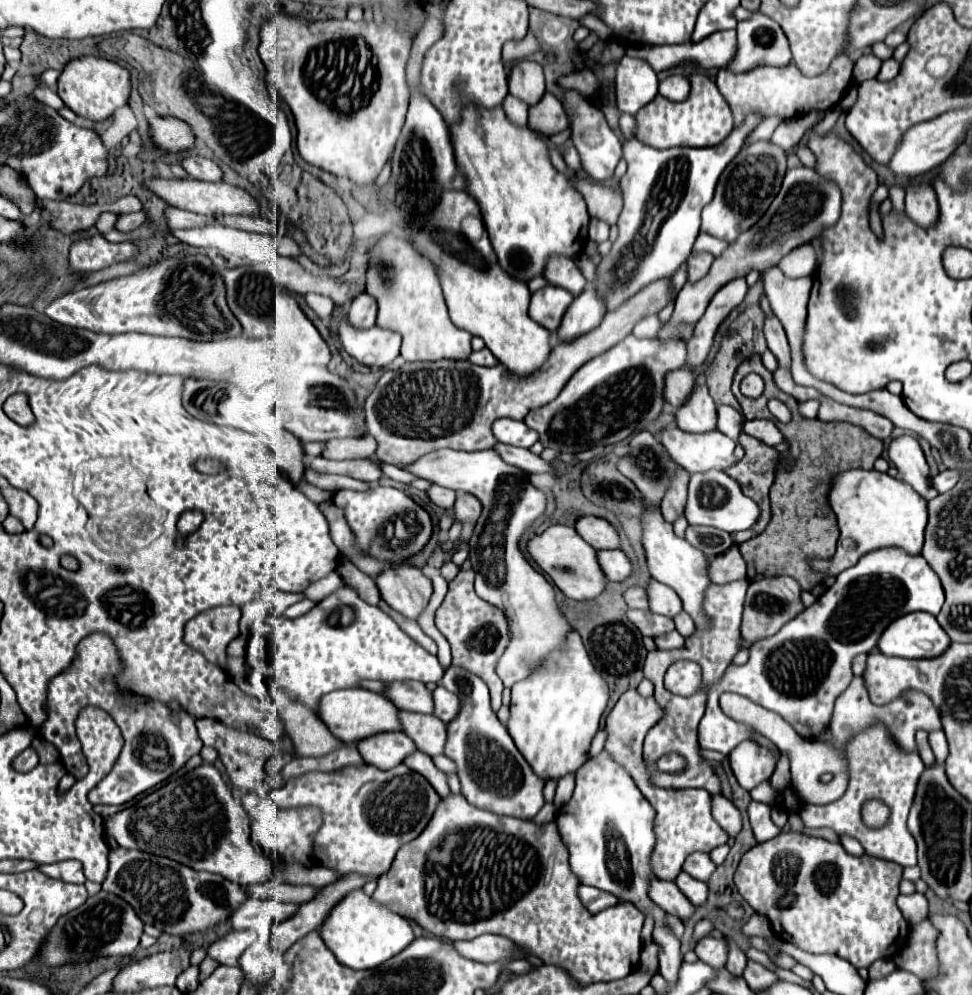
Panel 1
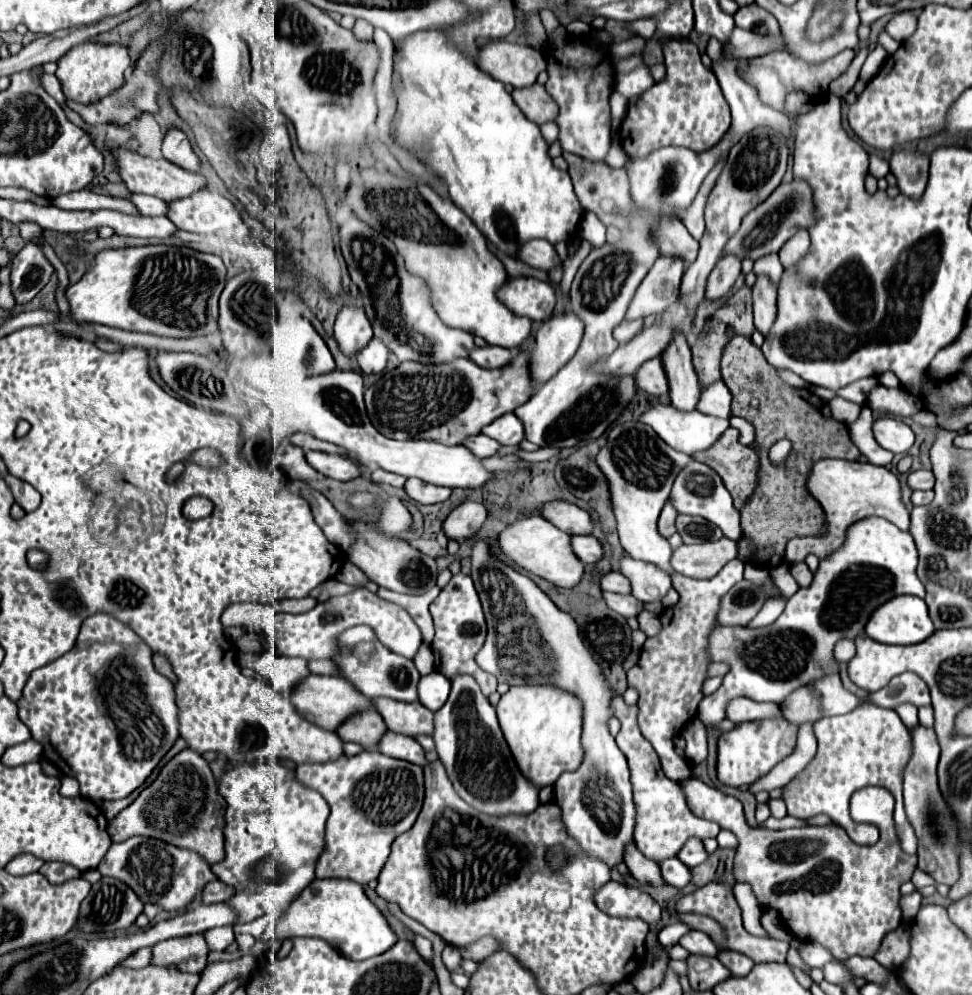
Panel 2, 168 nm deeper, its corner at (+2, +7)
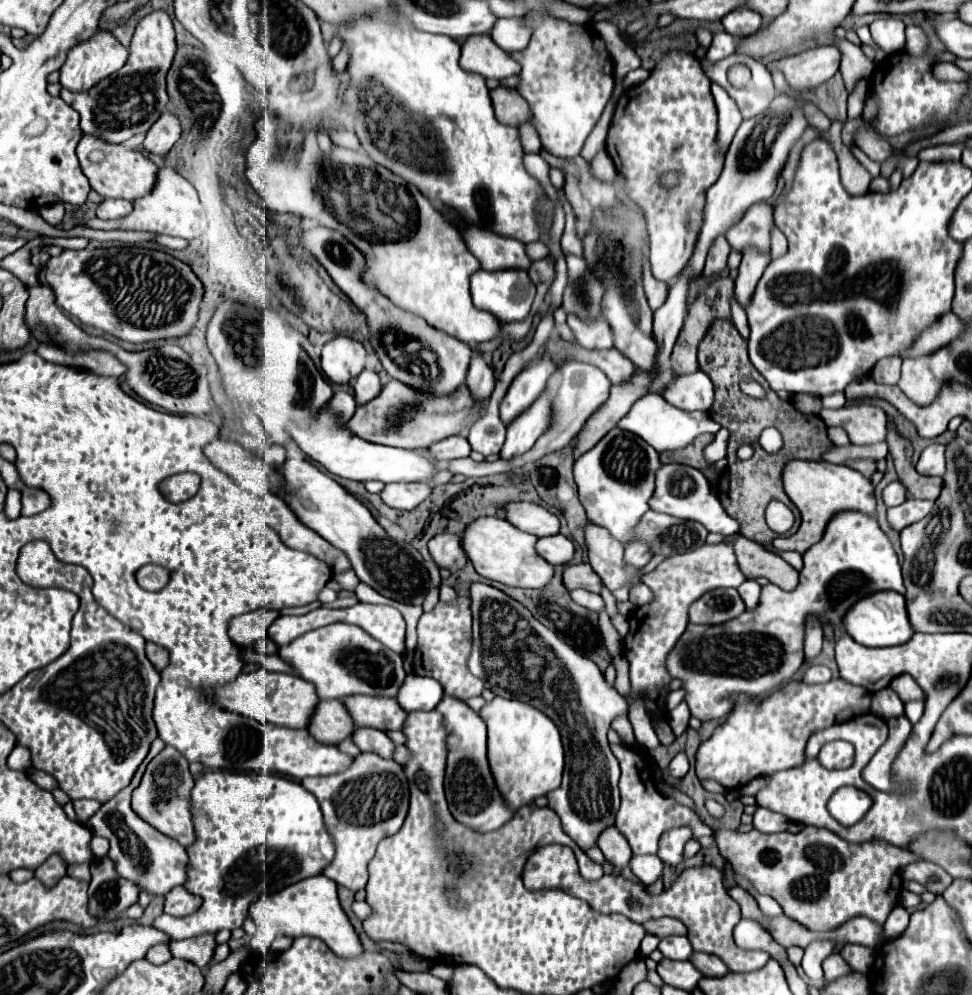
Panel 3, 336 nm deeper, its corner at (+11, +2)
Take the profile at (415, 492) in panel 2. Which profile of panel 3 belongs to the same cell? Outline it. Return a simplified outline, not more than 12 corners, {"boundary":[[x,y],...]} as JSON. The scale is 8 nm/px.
{"boundary":[[386,484],[382,500],[412,510],[432,494],[432,486]]}

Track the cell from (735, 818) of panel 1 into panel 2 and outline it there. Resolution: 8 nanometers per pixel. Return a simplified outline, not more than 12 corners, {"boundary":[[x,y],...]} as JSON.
{"boundary":[[683,779],[689,809],[739,839],[747,881],[801,941],[873,957],[899,927],[893,795],[851,795],[845,829],[749,827],[743,805]]}

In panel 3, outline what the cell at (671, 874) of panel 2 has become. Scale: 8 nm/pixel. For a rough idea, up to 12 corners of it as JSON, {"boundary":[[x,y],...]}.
{"boundary":[[634,856],[630,868],[644,886],[660,880],[658,856]]}

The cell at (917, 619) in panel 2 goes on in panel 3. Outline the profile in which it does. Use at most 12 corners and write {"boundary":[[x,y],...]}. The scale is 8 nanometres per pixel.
{"boundary":[[896,592],[860,600],[844,628],[862,646],[914,636]]}

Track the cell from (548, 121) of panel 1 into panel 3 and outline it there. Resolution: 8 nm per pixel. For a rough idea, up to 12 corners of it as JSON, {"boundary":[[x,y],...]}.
{"boundary":[[516,88],[490,92],[496,118],[520,126],[532,118]]}

